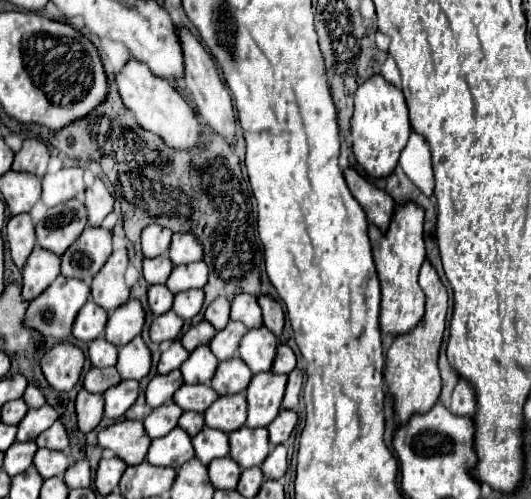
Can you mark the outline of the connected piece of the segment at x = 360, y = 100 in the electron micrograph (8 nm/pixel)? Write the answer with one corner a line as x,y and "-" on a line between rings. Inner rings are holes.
380,74
368,78
354,96
354,114
350,120
350,134
352,134
352,154
356,162
366,170
372,178
388,178
398,162
402,148
408,142
412,126
408,122
408,108
404,102
402,92
386,82

